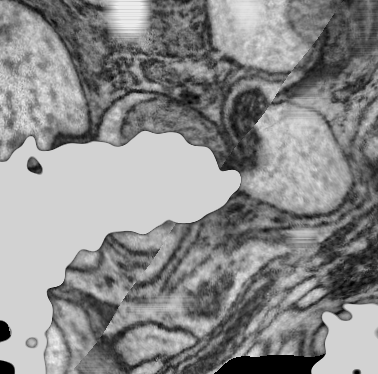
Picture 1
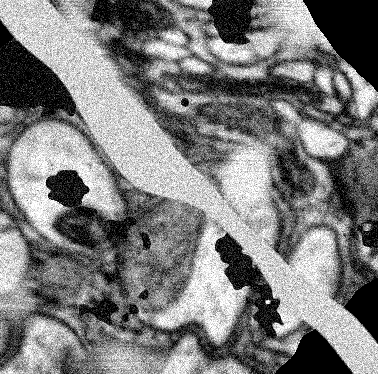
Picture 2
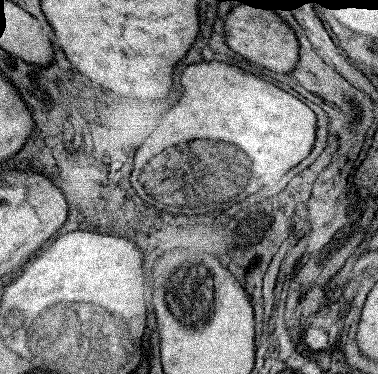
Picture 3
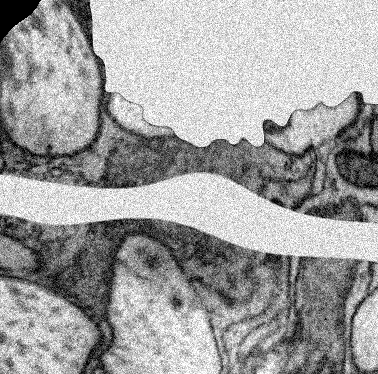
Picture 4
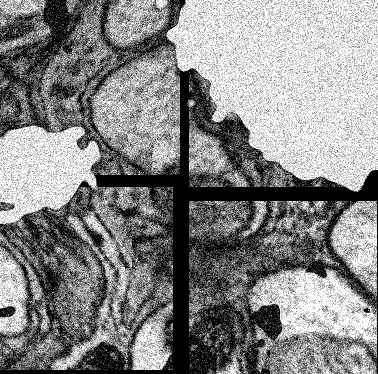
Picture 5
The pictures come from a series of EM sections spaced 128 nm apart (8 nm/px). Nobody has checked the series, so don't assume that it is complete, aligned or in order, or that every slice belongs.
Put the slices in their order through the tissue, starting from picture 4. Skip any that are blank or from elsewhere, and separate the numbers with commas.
4, 5, 3, 1, 2

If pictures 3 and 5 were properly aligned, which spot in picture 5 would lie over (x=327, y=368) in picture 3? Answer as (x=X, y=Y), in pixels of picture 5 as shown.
(x=68, y=360)

